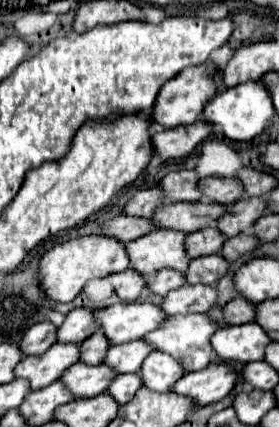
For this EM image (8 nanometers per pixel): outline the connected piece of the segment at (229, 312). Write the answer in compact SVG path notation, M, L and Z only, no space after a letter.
M242 296L232 298L222 308L222 314L224 314L224 322L226 324L246 324L246 322L252 322L254 316L256 316L254 306L246 298L242 298Z

